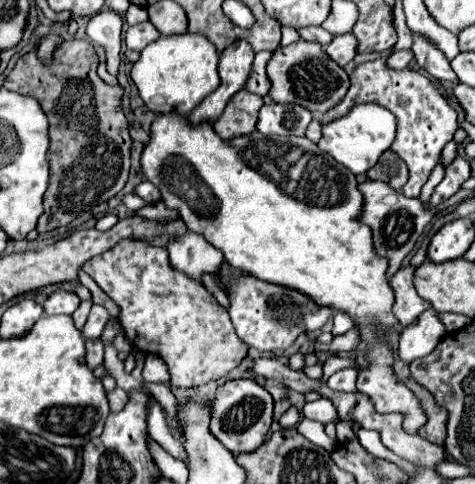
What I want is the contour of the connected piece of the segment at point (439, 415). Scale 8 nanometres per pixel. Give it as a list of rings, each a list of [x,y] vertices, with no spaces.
[[[414,379],[406,381],[406,385],[408,385],[408,387],[414,391],[414,395],[420,399],[420,405],[424,407],[424,411],[426,411],[426,415],[428,415],[428,421],[426,421],[426,425],[424,425],[424,429],[422,429],[422,435],[424,435],[428,441],[432,441],[432,443],[442,445],[442,443],[444,443],[444,437],[446,437],[446,413],[444,413],[444,409],[440,409],[440,407],[432,401],[432,395],[430,395],[426,389],[418,387],[418,385],[414,383]]]

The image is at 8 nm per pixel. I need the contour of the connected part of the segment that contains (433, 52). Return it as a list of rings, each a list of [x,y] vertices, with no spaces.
[[[414,35],[414,45],[412,45],[414,57],[418,61],[418,65],[422,69],[426,69],[432,77],[436,77],[438,81],[450,81],[450,83],[458,83],[458,75],[454,73],[454,69],[450,67],[450,61],[444,57],[444,53],[440,53],[440,49],[436,49],[428,39],[422,39],[418,35]]]

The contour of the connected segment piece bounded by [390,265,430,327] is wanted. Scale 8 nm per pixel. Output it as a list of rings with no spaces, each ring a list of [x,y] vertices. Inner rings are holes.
[[[402,267],[392,279],[390,279],[390,287],[394,291],[394,307],[392,307],[392,313],[394,317],[398,319],[398,323],[402,327],[408,327],[420,313],[424,313],[426,309],[430,309],[428,301],[424,301],[414,285],[412,285],[412,273],[414,273],[414,267]]]

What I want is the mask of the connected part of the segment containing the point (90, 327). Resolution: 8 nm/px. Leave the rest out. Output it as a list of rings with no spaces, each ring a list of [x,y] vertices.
[[[92,305],[90,315],[88,315],[88,321],[86,321],[84,329],[82,329],[82,335],[84,335],[86,339],[98,339],[100,333],[104,331],[104,325],[106,325],[108,317],[110,317],[110,315],[108,315],[108,311],[106,311],[104,307]]]

